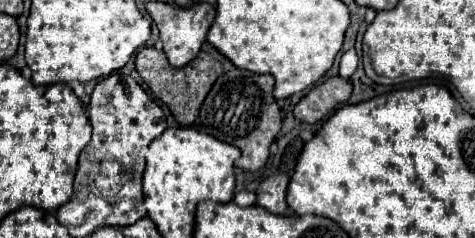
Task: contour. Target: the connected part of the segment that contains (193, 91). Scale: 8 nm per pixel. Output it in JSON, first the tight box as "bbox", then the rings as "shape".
{"bbox":[135,42,233,126],"shape":[[[205,42],[203,48],[201,48],[201,52],[199,52],[199,56],[195,60],[191,60],[183,68],[173,68],[167,62],[165,54],[161,50],[157,50],[157,48],[141,48],[139,54],[137,54],[137,58],[135,58],[135,68],[137,68],[139,76],[143,78],[143,82],[149,86],[149,90],[159,100],[163,100],[169,106],[169,110],[175,116],[175,120],[179,124],[183,124],[183,126],[189,126],[197,118],[199,108],[201,108],[207,92],[215,84],[215,80],[221,74],[229,72],[233,68],[233,64],[217,48],[213,48],[209,42]]]}

